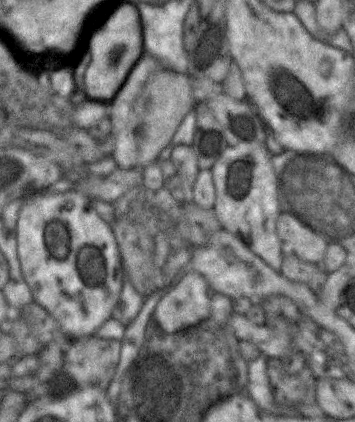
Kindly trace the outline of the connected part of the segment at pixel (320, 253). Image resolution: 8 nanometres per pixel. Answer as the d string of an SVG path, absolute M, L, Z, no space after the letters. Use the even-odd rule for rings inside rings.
M281 212L277 218L276 231L284 256L295 255L305 262L322 263L329 243L294 215Z

